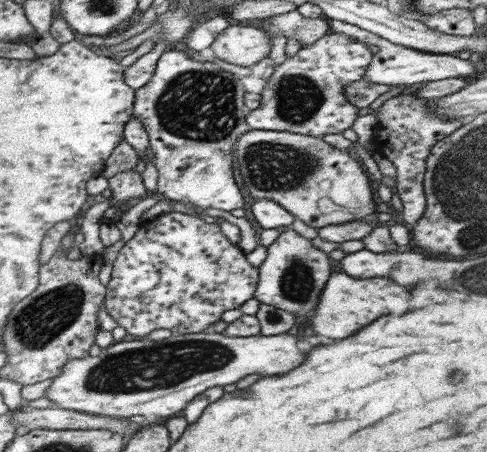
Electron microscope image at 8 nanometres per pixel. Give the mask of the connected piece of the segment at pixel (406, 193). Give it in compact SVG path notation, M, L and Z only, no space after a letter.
M415 94L397 95L385 100L380 106L377 123L373 132L375 151L389 159L395 167L395 192L400 198L403 222L414 224L426 207L422 178L426 167L426 158L430 148L442 138L449 136L461 125L461 118L446 118L428 110L428 100L417 99Z

